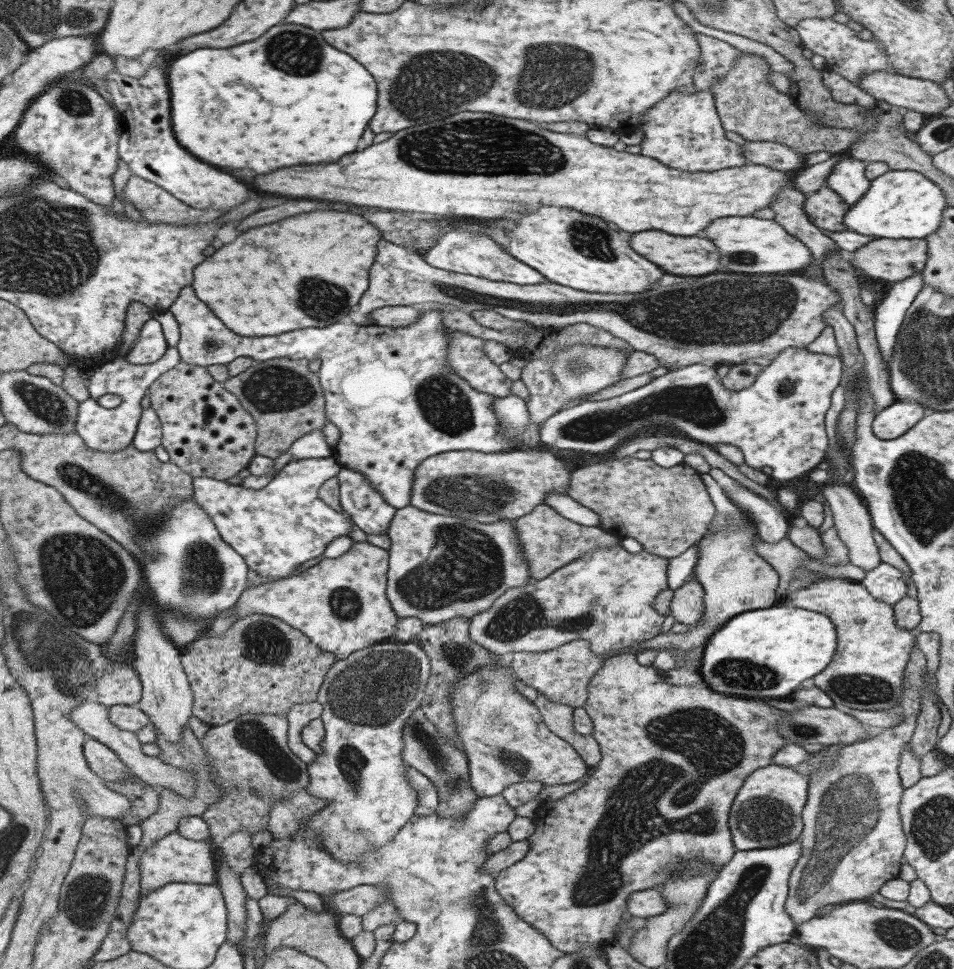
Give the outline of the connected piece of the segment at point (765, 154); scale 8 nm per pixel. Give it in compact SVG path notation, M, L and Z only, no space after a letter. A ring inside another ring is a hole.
M748 141L740 148L742 148L744 158L750 164L763 165L780 171L803 168L801 166L803 156L794 152L791 148L778 143Z

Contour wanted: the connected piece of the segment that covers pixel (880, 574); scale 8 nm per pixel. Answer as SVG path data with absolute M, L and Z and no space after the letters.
M885 563L865 572L863 579L858 582L867 589L871 597L891 606L905 596L907 585L901 579L901 571Z

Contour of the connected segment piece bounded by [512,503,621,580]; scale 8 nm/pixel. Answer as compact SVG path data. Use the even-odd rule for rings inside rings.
M539 504L532 512L512 522L517 544L527 566L529 578L542 579L561 566L579 558L593 548L608 548L611 545L621 545L617 536L601 531L599 527L587 527L570 522L565 515L560 515L545 504Z

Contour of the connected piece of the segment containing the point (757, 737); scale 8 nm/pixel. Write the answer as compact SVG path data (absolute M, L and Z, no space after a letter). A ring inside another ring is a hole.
M616 652L606 657L603 664L595 670L595 674L587 682L587 698L583 710L591 719L591 735L596 740L600 750L600 762L593 767L594 772L585 780L582 787L557 798L555 802L544 801L539 804L535 816L531 817L534 831L527 838L529 850L520 861L499 871L494 877L494 889L508 904L513 912L529 923L537 931L541 931L549 939L551 946L565 952L579 952L583 946L604 947L613 941L613 932L617 924L621 924L623 912L627 912L625 900L631 892L660 888L661 884L671 876L671 872L681 872L685 862L699 862L707 866L723 866L733 856L731 833L727 828L729 808L741 788L745 777L753 770L772 765L771 756L786 745L785 737L775 729L775 722L783 718L783 710L771 707L763 700L747 699L735 696L725 696L707 687L706 684L677 686L663 681L662 673L650 666L641 666L634 662L633 656Z

